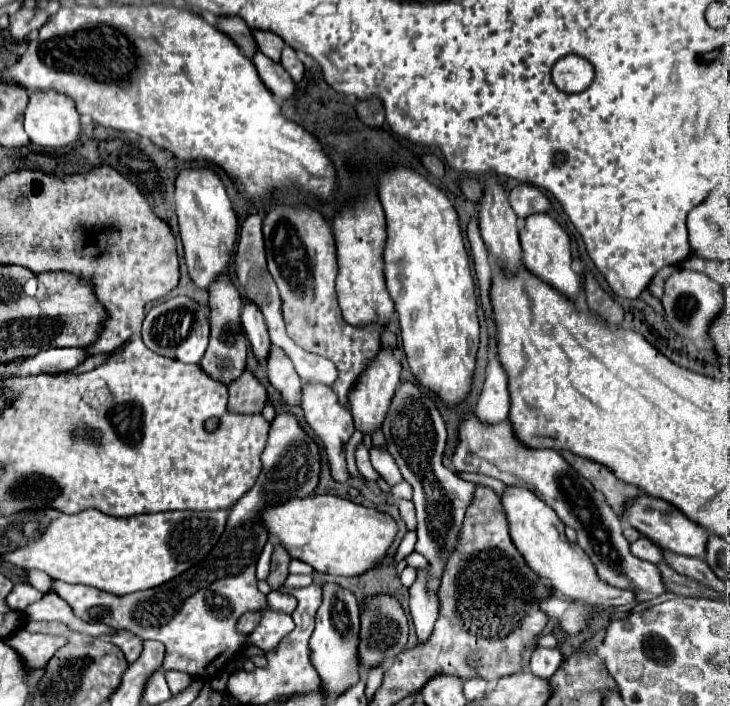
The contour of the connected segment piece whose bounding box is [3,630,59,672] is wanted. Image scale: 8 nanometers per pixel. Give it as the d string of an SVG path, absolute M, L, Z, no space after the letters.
M15 630L9 638L3 640L7 646L13 646L17 654L23 658L23 666L27 672L35 672L47 664L47 660L55 654L57 638L45 634L31 634L27 630Z

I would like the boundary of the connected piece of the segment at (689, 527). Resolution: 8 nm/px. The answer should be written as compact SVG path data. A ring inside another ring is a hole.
M639 496L629 504L629 510L625 512L627 524L637 528L643 536L655 540L663 548L683 554L683 556L695 556L695 558L705 558L705 546L707 546L707 530L703 526L697 526L697 522L689 522L685 514L681 514L675 506L661 498L653 496Z

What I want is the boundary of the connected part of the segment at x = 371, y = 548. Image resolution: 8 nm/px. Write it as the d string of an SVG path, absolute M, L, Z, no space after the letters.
M333 494L293 498L279 506L267 506L261 510L261 522L273 540L279 538L291 558L313 566L317 572L339 576L357 576L375 566L397 534L397 524L389 514Z

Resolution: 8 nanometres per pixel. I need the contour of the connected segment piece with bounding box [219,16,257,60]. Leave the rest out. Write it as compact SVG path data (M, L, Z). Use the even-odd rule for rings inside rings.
M219 18L219 30L223 30L225 34L229 34L229 38L241 48L241 52L253 60L253 54L257 52L257 42L253 38L253 32L249 30L249 26L245 26L245 22L241 18Z

